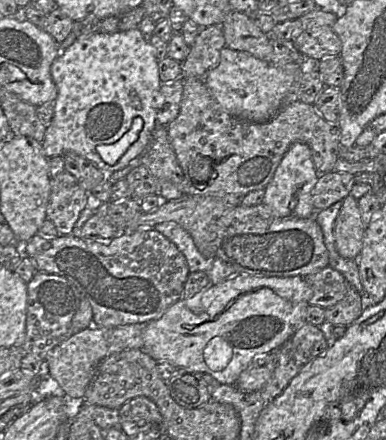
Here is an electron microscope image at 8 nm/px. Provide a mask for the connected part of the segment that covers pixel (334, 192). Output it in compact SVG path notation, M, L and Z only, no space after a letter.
M331 171L320 174L311 193L315 210L324 210L345 199L355 184L354 175L348 172Z

